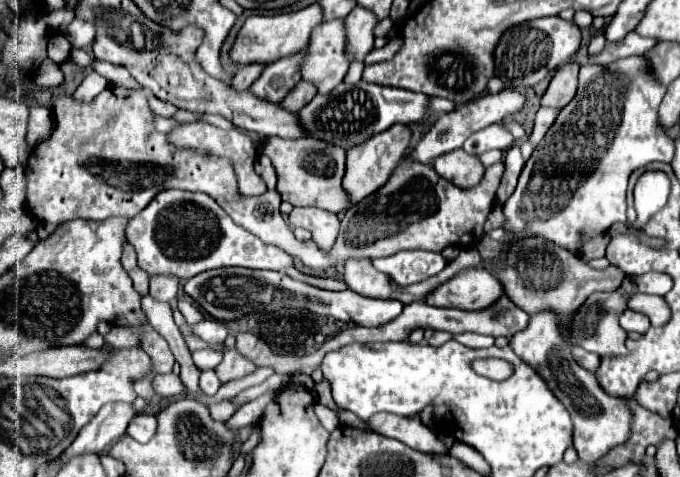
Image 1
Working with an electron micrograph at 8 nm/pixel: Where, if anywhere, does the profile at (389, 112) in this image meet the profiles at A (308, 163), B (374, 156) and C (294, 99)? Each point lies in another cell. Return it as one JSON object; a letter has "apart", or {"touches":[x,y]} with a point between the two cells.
{"A":{"touches":[325,141]},"B":{"touches":[378,134]},"C":{"touches":[306,104]}}

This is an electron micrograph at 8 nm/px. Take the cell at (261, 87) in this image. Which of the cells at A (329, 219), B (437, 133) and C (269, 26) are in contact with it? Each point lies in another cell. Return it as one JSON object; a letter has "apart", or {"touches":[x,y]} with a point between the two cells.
{"A":"apart","B":"apart","C":{"touches":[285,56]}}

